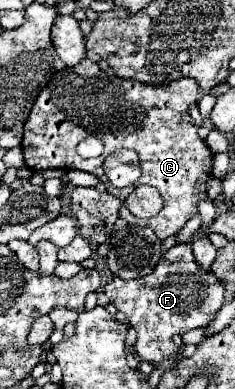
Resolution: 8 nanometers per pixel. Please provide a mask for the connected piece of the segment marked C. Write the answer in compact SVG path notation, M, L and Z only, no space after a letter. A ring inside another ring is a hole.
M84 59L80 65L56 73L38 95L24 123L24 161L34 171L78 169L94 173L110 191L112 185L104 175L102 161L118 147L138 151L142 177L136 185L156 187L164 199L164 207L152 219L138 219L122 205L120 217L130 225L148 225L160 239L166 239L168 235L176 235L196 213L196 203L208 197L206 181L212 173L212 153L204 139L198 137L198 127L188 113L190 105L200 97L200 87L192 79L150 87L110 77L98 63ZM88 135L96 135L104 143L104 153L96 159L80 159L76 153L76 145Z

